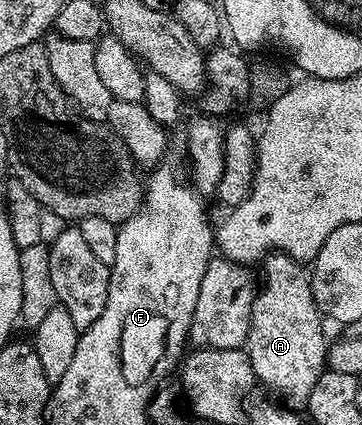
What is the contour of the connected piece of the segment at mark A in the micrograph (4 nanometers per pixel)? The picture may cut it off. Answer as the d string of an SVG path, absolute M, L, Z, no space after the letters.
M278 251L268 252L263 258L261 263L263 263L263 275L261 274L261 282L258 288L258 294L256 299L252 303L251 311L251 323L248 327L248 339L245 344L246 353L249 356L249 362L252 365L252 371L254 378L261 384L261 382L266 386L263 386L266 390L276 393L278 391L278 398L288 407L292 409L304 408L310 399L311 390L315 387L315 384L322 377L323 373L327 369L328 360L328 346L329 341L325 339L325 329L323 323L325 324L323 315L314 301L312 280L308 275L308 272L301 267L300 263L293 259L291 256L285 253L277 253Z

